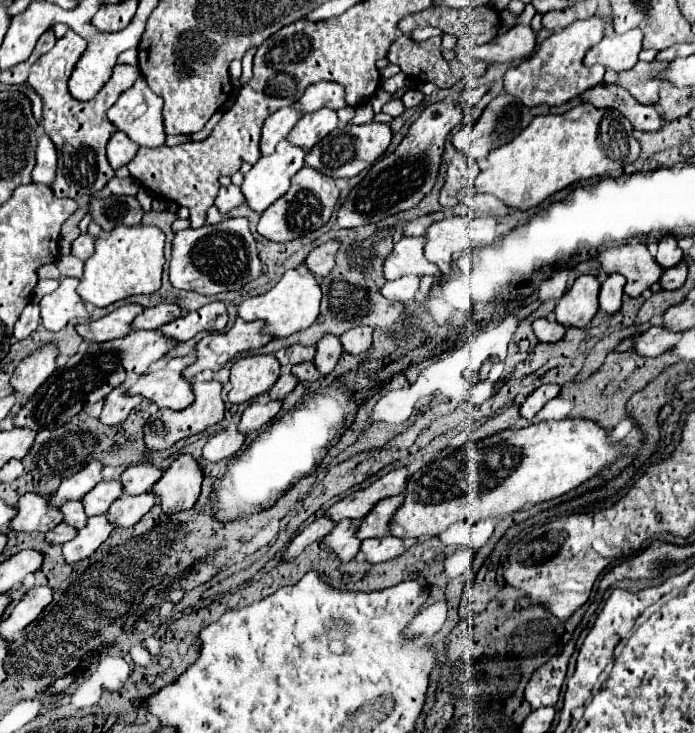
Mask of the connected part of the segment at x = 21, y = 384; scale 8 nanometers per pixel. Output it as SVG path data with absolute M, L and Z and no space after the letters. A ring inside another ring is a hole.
M47 345L17 365L11 377L11 387L15 389L15 397L21 405L25 405L35 395L35 391L53 375L57 369L55 357L57 349L53 345Z

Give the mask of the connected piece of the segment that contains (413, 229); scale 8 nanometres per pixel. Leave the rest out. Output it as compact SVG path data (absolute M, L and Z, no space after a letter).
M427 215L427 217L419 217L419 219L413 219L411 223L407 223L405 227L405 235L413 235L413 237L419 237L419 235L425 235L429 225L433 223L433 219Z

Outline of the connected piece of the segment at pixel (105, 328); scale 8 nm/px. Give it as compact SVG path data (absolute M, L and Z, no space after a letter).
M129 303L129 305L115 309L113 313L105 315L103 319L97 319L97 321L91 321L91 323L77 323L75 329L85 341L117 339L117 337L123 337L131 331L135 317L141 315L143 311L145 311L143 305Z

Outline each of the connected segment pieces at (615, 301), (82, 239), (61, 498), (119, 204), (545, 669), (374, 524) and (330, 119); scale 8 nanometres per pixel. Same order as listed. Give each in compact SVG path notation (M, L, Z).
M611 275L601 285L599 291L599 309L605 313L617 313L621 309L621 295L623 295L625 279L623 275Z
M79 235L71 245L71 255L81 259L81 261L89 259L93 255L93 251L95 251L93 243L95 243L95 239L91 235Z
M89 463L83 471L75 473L69 479L63 479L63 483L59 485L59 489L51 495L47 495L47 501L51 507L59 509L63 503L67 501L75 501L75 499L83 499L103 477L101 477L101 463Z
M113 195L111 201L103 201L101 197L93 197L87 211L93 221L103 229L111 231L117 225L139 225L145 211L135 197L129 195Z
M565 649L549 659L541 669L537 669L531 677L531 681L525 687L525 699L529 701L531 709L539 707L553 707L559 701L559 693L565 681L569 657L565 655Z
M393 495L393 497L381 499L371 509L371 513L367 513L367 517L361 521L361 525L359 525L359 539L387 535L389 525L391 525L391 517L403 505L403 501L405 501L405 495Z
M323 107L323 109L315 111L315 113L303 115L297 121L297 125L291 129L287 141L295 143L299 147L311 149L315 143L319 143L319 139L329 135L337 127L337 123L339 123L337 111Z

